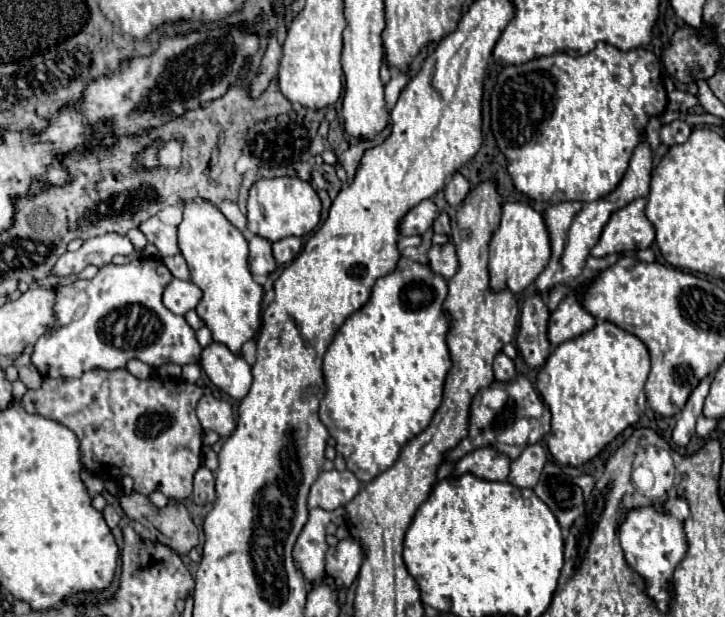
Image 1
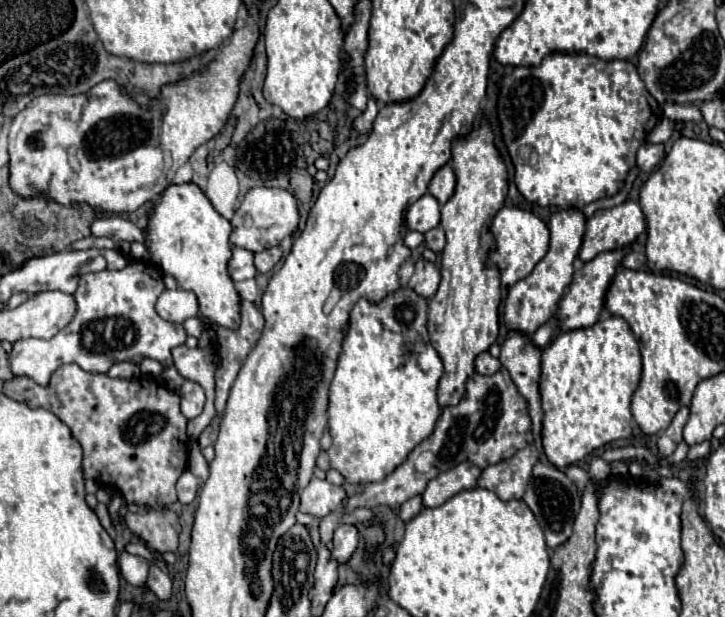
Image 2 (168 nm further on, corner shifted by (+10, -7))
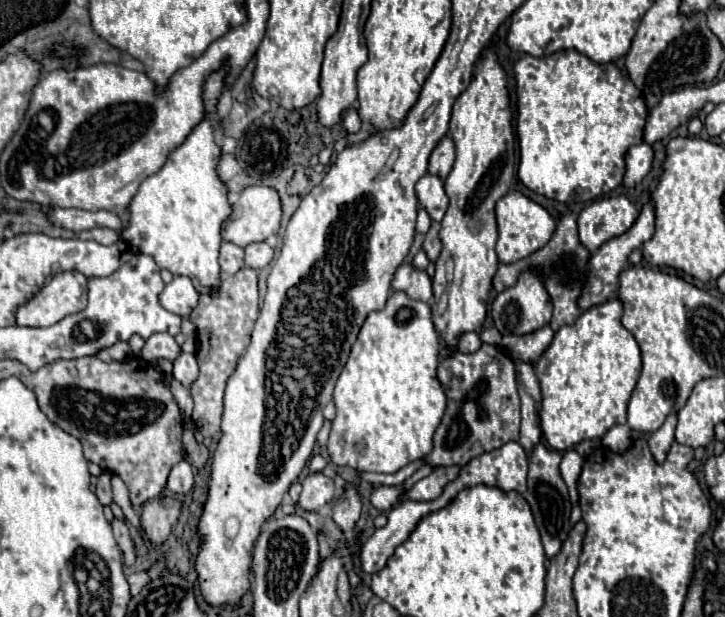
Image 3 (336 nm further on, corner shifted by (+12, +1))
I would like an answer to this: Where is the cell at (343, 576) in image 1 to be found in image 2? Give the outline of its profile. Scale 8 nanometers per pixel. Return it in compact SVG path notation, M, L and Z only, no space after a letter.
M344 524L338 526L334 532L334 548L332 548L332 560L336 560L338 564L348 564L350 556L354 554L356 546L358 546L358 530L352 524Z

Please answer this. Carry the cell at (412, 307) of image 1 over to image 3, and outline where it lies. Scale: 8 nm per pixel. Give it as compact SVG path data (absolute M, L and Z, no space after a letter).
M394 292L382 310L368 314L334 388L336 418L332 420L332 430L326 444L334 464L350 466L360 472L394 474L406 464L430 454L434 430L446 410L446 394L436 378L438 348L438 332L426 302L412 300L404 292Z

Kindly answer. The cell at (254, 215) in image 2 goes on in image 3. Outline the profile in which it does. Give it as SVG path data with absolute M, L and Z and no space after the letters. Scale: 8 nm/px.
M248 186L240 194L238 202L232 206L230 218L224 222L222 238L236 246L242 246L242 248L252 242L262 242L278 232L280 218L282 218L282 208L280 208L280 198L278 198L276 190L266 188L266 186Z

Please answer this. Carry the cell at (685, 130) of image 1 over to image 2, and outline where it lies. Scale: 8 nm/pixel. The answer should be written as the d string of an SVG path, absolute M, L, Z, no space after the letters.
M644 142L638 150L638 166L640 170L654 170L658 166L658 162L664 158L664 144L652 144L652 142Z

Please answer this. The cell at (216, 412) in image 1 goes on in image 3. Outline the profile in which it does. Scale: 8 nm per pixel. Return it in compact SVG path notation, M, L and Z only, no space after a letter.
M180 352L180 356L172 362L174 364L174 378L178 382L182 382L186 388L190 388L190 384L196 380L196 374L198 374L198 362L196 362L196 356L194 354L186 354L186 352Z

